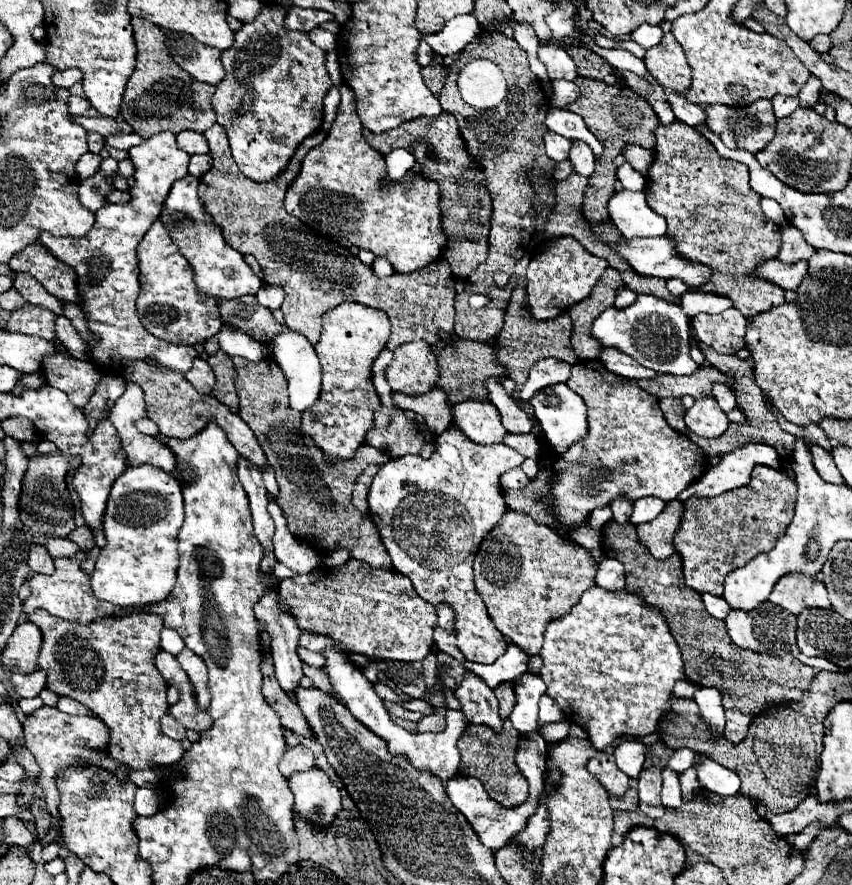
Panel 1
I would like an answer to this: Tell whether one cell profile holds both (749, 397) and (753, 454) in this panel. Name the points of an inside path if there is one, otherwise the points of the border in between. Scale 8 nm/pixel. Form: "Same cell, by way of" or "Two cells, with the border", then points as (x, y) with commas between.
Two cells, with the border (722, 456), (750, 443), (763, 443), (776, 450), (783, 466)

